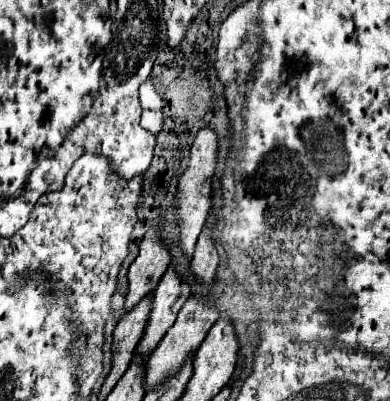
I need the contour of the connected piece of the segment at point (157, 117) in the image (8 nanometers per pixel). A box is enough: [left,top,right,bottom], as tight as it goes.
[141,111,163,135]

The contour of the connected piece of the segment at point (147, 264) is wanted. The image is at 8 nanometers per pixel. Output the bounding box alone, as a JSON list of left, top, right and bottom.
[125,227,171,311]

